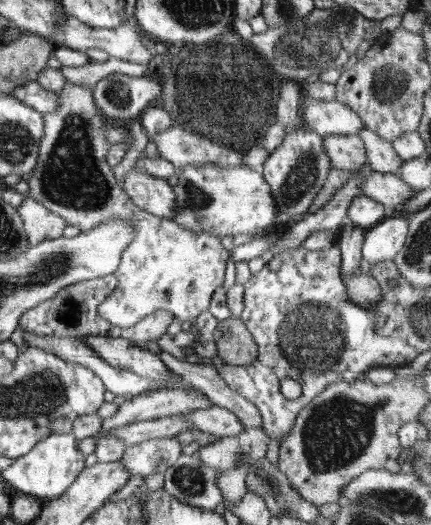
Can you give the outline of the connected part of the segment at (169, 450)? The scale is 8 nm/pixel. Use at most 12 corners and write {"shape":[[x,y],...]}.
{"shape":[[176,437],[126,448],[131,476],[164,474],[182,455]]}

